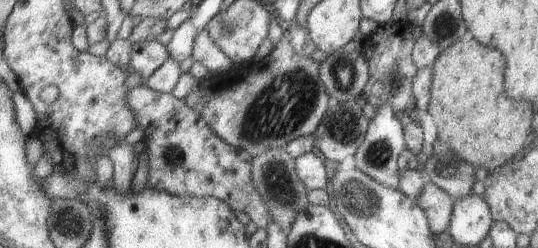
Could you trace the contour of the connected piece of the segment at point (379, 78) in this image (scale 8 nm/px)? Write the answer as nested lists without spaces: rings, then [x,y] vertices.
[[[411,20],[380,24],[378,31],[366,37],[363,50],[371,65],[372,79],[366,83],[364,97],[374,107],[384,107],[388,103],[394,105],[398,117],[406,127],[408,147],[416,154],[424,151],[424,141],[427,141],[423,122],[419,123],[412,117],[412,111],[419,109],[415,92],[415,81],[419,74],[419,67],[414,59],[416,37],[412,33]]]

